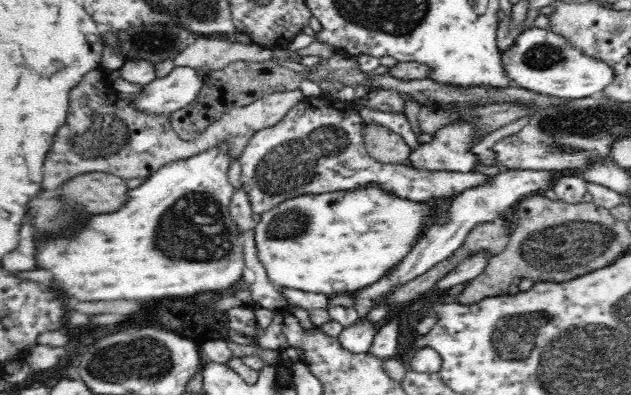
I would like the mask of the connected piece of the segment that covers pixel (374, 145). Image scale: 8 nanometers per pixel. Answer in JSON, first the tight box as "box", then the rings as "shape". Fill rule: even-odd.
{"box":[362,123,412,166],"shape":[[[365,123],[362,135],[367,152],[377,161],[409,166],[412,150],[401,135],[397,135],[392,129],[375,123]]]}

